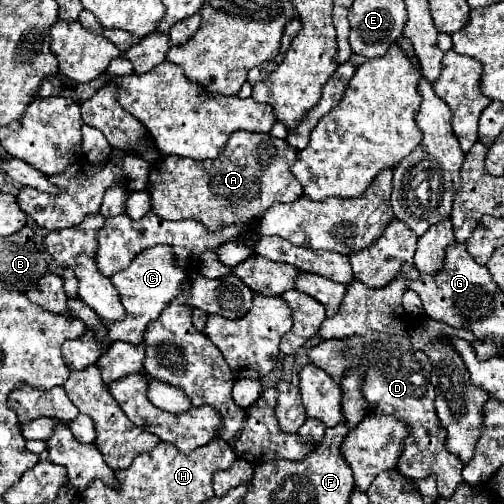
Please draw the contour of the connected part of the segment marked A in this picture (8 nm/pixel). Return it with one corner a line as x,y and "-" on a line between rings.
250,131
232,133
228,147
224,147
224,155
214,161
180,159
174,155
160,157
148,175
146,191
150,193
150,211
170,221
198,219
208,231
232,223
256,227
258,219
272,203
296,201
302,195
302,185
292,175
292,159
288,157
294,159
296,153
288,147
286,139

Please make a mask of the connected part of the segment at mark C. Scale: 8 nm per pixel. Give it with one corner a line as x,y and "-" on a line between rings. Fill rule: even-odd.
160,245
160,247
152,247
152,249
146,249
140,255
136,255
134,261
130,263
130,267
112,275
110,281
120,293
120,301
126,309
126,315
122,321
104,321
102,319
104,327
108,329
102,343
110,345
114,341
126,341
132,345
140,345
148,323
152,319
156,319
156,315
160,315
160,311
164,311
164,307
168,307
168,301
182,291
182,283
186,281
186,273
184,273
184,269
180,269
174,263
172,247

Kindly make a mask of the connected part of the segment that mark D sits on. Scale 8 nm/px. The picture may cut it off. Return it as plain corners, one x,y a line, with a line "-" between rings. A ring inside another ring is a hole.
368,333
362,337
350,337
344,341
320,341
316,347
306,349
312,363
324,369
334,381
340,381
348,367
364,367
366,379
362,385
368,401
368,413
394,415
408,423
410,437
406,439
404,453
398,461
398,471
410,479
424,479
430,473
438,479
440,497
450,497
462,481
462,463
456,455
444,449
446,431
434,411
434,387
430,383
432,365
422,351
416,351
408,337

